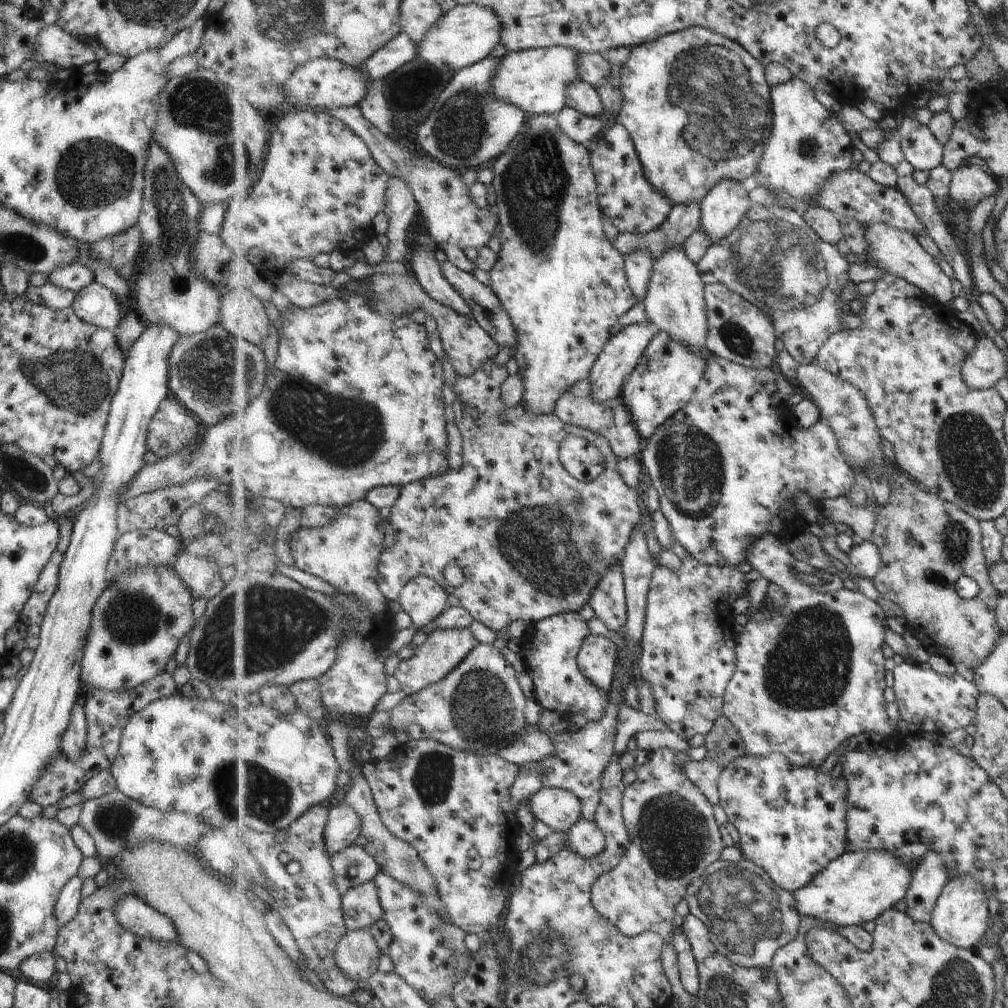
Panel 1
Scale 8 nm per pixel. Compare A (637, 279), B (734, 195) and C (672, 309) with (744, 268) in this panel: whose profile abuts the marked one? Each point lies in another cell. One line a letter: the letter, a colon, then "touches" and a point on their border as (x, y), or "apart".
A: apart
B: touches (735, 228)
C: touches (700, 274)

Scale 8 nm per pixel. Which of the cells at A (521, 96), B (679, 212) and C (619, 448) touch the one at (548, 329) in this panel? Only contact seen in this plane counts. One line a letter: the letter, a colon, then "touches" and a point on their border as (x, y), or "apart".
A: touches (539, 114)
B: touches (617, 249)
C: touches (558, 400)

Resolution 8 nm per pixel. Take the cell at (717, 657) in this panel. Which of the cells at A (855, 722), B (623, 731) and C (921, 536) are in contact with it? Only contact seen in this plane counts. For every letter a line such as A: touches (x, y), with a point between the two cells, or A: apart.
A: touches (731, 678)
B: touches (662, 721)
C: apart

